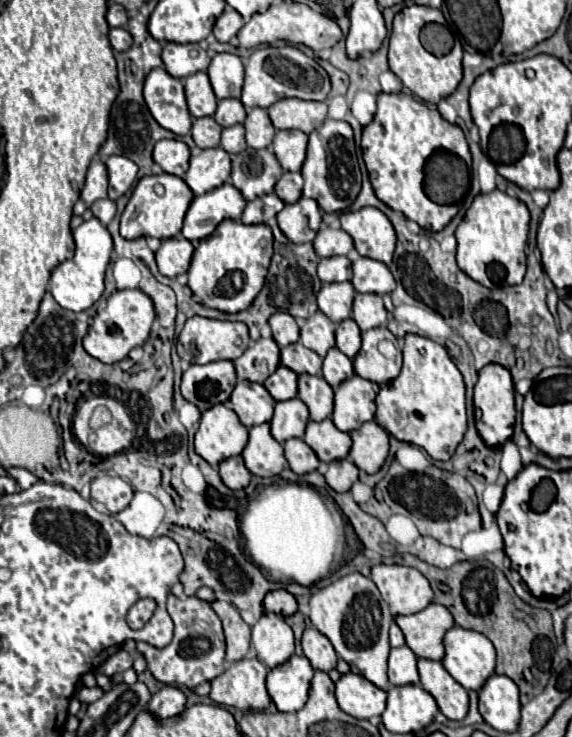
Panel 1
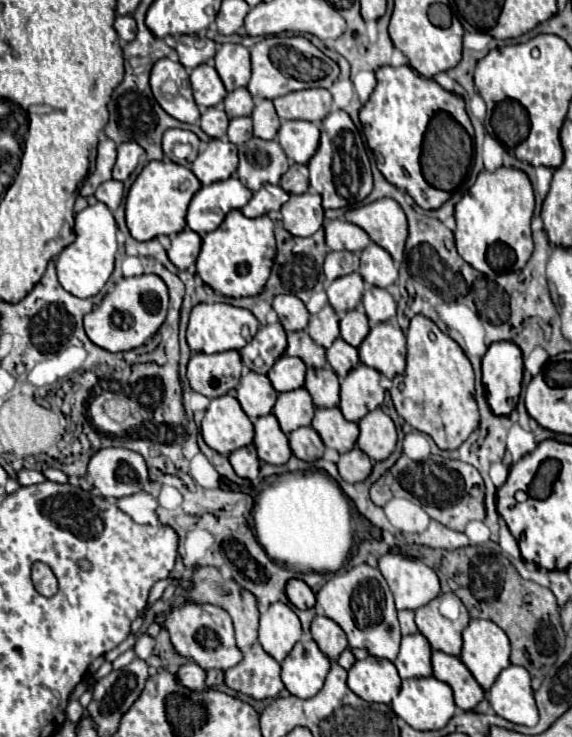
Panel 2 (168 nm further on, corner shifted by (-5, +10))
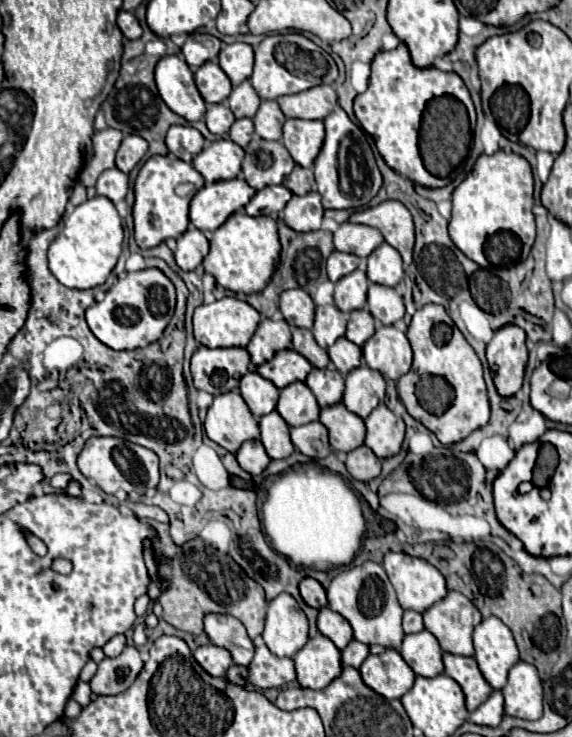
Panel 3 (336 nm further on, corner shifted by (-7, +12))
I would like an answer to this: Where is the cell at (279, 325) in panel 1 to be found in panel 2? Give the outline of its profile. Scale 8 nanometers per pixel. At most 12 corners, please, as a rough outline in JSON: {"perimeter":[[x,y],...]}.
{"perimeter":[[294,294],[274,298],[286,332],[306,330],[310,312]]}

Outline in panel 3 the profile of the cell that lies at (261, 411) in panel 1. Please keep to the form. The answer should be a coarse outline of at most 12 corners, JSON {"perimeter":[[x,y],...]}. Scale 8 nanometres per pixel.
{"perimeter":[[258,372],[240,380],[240,394],[260,418],[276,408],[280,390]]}

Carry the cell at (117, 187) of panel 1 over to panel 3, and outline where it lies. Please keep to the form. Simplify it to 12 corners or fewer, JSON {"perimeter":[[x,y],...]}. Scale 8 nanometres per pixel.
{"perimeter":[[126,136],[116,154],[116,168],[130,172],[146,154],[148,142]]}

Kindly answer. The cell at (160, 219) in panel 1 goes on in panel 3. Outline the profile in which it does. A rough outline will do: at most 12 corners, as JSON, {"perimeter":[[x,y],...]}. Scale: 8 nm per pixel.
{"perimeter":[[152,156],[134,182],[140,248],[178,238],[204,186],[192,164]]}

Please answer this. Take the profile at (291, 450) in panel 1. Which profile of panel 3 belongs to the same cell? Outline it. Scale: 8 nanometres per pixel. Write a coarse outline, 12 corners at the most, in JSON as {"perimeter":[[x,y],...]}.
{"perimeter":[[320,422],[290,428],[294,448],[314,460],[330,454]]}

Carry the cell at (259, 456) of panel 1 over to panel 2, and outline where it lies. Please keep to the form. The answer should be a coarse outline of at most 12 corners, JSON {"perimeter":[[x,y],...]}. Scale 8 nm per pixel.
{"perimeter":[[276,416],[256,418],[260,460],[286,464],[292,456]]}

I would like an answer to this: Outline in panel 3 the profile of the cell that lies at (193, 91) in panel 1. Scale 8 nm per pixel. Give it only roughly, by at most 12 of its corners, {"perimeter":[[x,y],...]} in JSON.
{"perimeter":[[216,62],[202,64],[194,80],[208,104],[224,102],[232,92]]}

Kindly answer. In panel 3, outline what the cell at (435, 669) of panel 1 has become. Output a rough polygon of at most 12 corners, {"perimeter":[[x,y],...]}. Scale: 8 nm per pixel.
{"perimeter":[[444,654],[444,674],[460,684],[468,712],[492,692],[476,660]]}

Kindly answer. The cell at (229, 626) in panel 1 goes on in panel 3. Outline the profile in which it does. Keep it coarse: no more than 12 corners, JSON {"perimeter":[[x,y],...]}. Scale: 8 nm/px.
{"perimeter":[[200,538],[184,544],[162,592],[164,620],[202,634],[202,616],[264,630],[260,584]]}

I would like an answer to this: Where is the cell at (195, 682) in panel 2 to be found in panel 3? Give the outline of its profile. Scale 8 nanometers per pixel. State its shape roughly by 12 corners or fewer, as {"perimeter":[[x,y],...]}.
{"perimeter":[[200,646],[194,660],[210,674],[224,676],[232,666],[228,650]]}

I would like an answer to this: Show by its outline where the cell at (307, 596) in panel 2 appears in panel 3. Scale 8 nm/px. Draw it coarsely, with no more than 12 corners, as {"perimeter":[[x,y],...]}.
{"perimeter":[[314,578],[300,582],[302,600],[312,608],[326,606],[326,592]]}

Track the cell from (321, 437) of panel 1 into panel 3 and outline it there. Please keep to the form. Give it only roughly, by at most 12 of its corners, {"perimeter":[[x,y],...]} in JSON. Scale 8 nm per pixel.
{"perimeter":[[334,404],[320,410],[330,446],[350,452],[364,444],[364,420]]}

